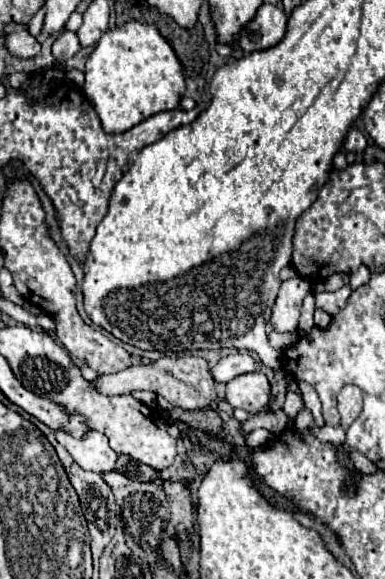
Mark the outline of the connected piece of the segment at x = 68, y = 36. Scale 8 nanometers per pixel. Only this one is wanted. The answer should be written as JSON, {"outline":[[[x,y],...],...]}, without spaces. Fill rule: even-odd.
{"outline":[[[65,30],[65,32],[57,38],[57,42],[53,44],[53,56],[61,62],[61,66],[63,66],[63,62],[65,62],[67,58],[75,56],[79,50],[81,50],[81,44],[79,44],[79,40],[77,40],[77,34],[75,34],[75,32],[67,32],[67,30]]]}

